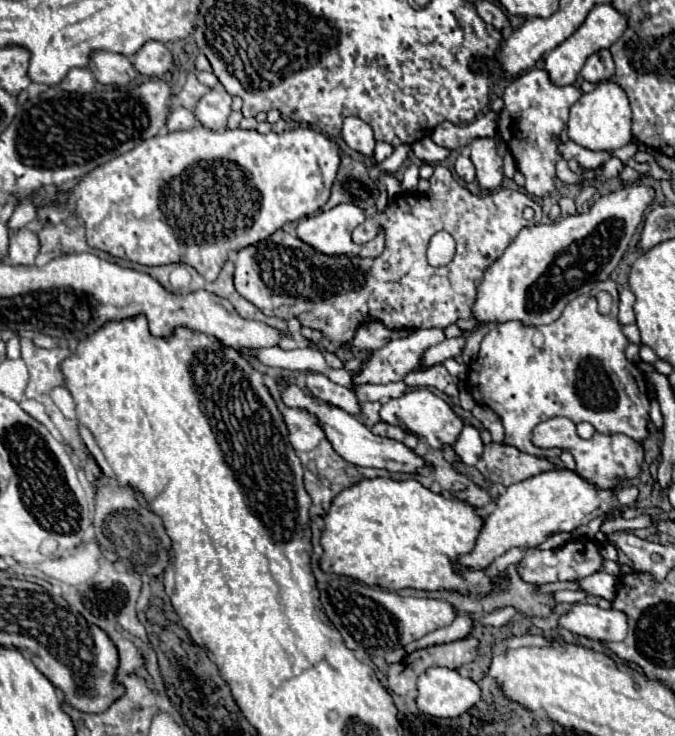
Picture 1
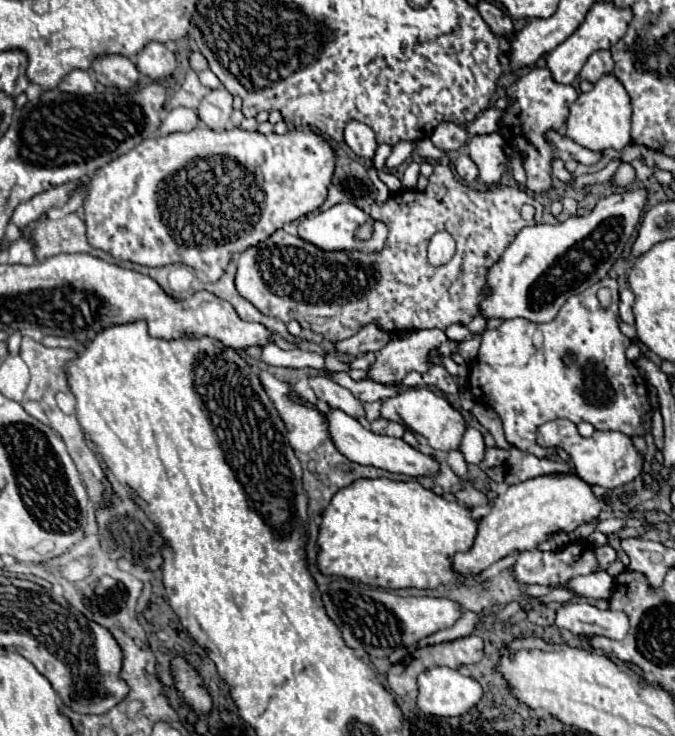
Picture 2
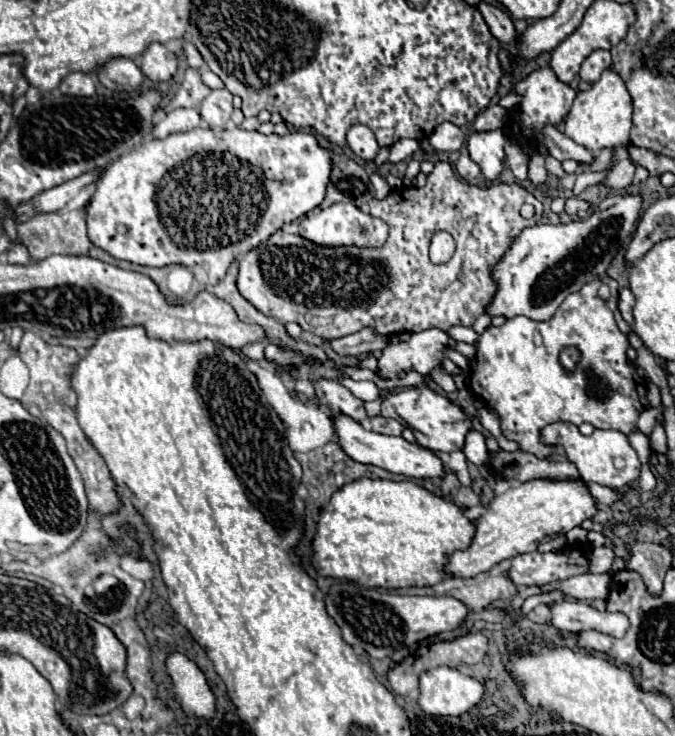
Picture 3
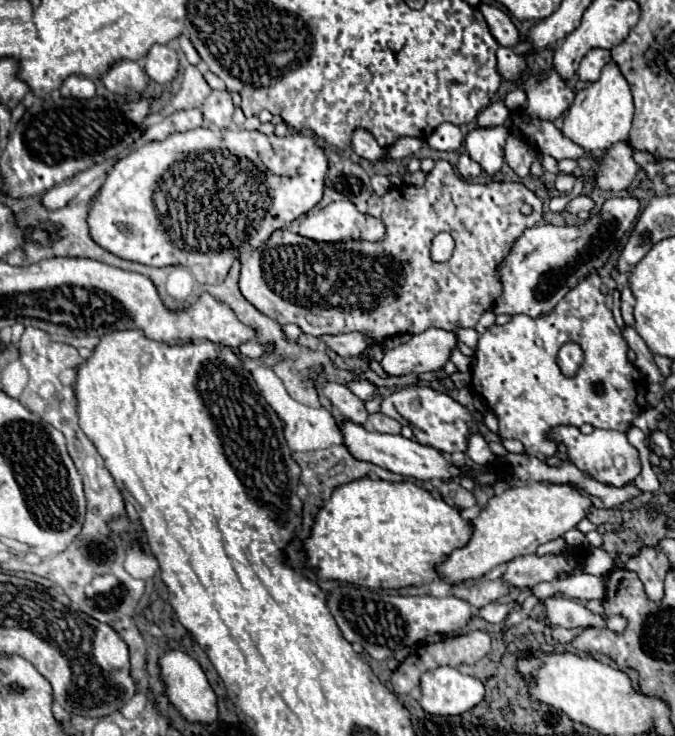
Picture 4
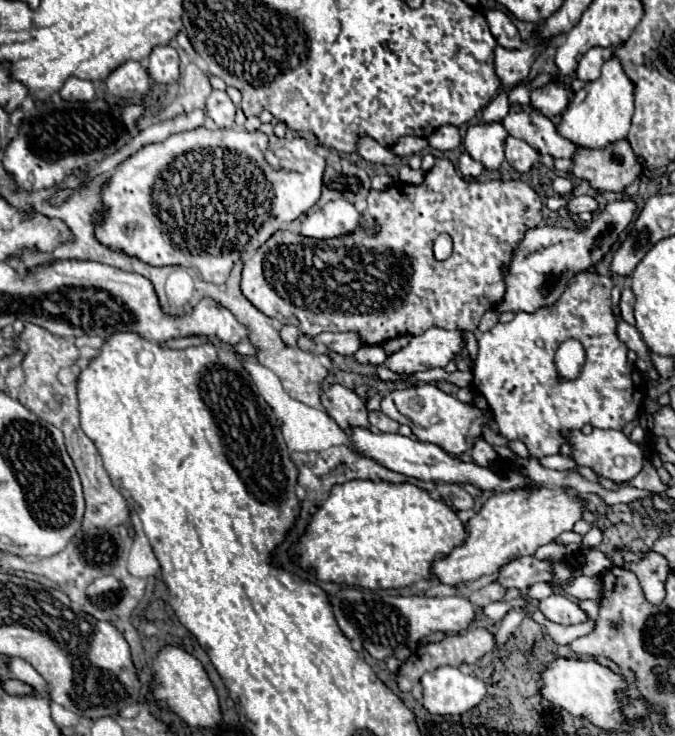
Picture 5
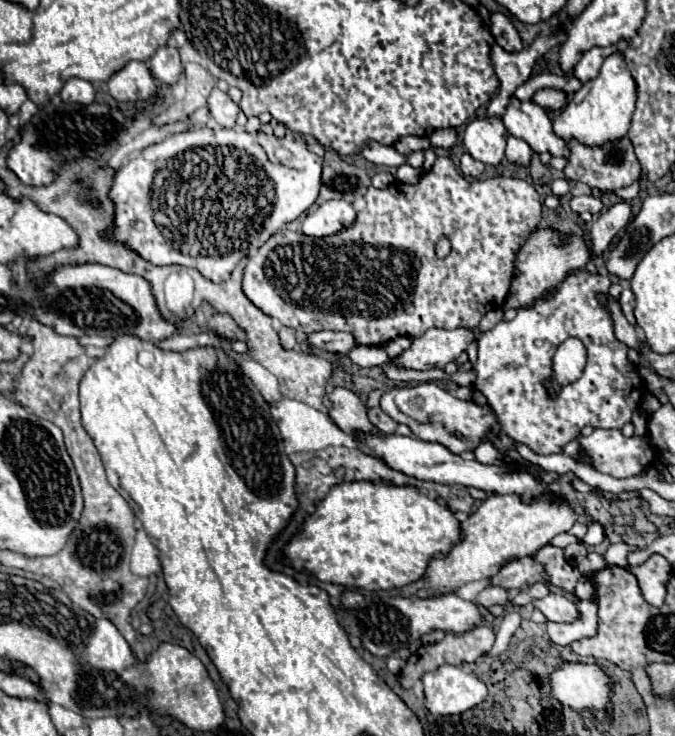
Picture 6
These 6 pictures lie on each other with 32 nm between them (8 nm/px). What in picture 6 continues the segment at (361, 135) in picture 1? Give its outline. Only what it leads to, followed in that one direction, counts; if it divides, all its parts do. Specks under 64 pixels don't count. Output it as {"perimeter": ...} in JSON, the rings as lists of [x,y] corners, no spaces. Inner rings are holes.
{"perimeter":[[[368,142],[366,146],[362,146],[360,154],[366,160],[374,162],[374,164],[384,164],[384,166],[402,166],[402,164],[406,164],[406,156],[398,154],[394,150],[394,146],[382,146],[378,142]]]}

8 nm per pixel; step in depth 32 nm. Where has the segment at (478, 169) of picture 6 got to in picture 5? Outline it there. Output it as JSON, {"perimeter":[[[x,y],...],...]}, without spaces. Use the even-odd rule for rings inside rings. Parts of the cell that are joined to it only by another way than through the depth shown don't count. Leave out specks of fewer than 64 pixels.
{"perimeter":[[[466,152],[460,156],[458,168],[460,168],[462,176],[464,176],[464,178],[468,178],[468,180],[474,180],[474,178],[476,178],[476,176],[480,176],[480,174],[482,174],[482,170],[484,170],[484,166],[482,166],[480,162],[472,160],[472,158],[470,158],[470,154],[466,154]]]}

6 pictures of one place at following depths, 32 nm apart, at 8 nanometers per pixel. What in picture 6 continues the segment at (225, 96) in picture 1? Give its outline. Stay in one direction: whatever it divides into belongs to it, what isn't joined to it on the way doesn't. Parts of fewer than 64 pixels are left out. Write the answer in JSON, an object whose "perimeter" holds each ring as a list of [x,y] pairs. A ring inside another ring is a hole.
{"perimeter":[[[218,88],[212,90],[210,98],[208,98],[208,110],[210,116],[222,126],[222,128],[234,128],[236,124],[236,116],[240,112],[240,108],[230,100],[230,96]]]}

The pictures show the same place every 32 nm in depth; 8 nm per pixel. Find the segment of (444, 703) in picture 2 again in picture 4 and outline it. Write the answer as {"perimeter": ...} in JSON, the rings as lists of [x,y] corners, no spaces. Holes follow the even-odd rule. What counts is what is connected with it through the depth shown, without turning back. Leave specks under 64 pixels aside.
{"perimeter":[[[450,666],[424,672],[420,678],[420,688],[420,706],[424,712],[438,716],[464,714],[484,698],[484,686],[478,678],[460,674]]]}

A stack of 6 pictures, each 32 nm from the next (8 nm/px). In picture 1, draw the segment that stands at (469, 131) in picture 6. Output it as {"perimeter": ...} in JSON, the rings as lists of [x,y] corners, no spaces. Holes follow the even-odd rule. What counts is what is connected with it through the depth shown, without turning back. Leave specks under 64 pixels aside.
{"perimeter":[[[478,138],[470,144],[470,160],[476,168],[476,180],[482,190],[498,190],[502,184],[502,158],[496,154],[496,138]]]}

